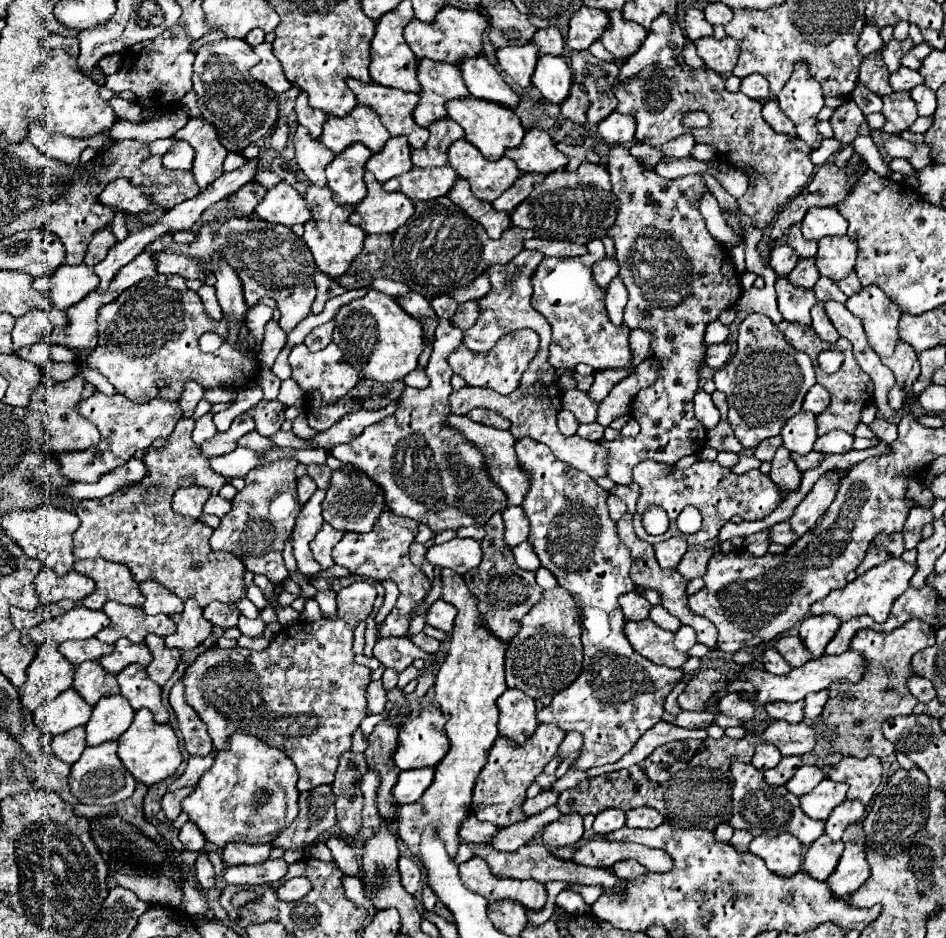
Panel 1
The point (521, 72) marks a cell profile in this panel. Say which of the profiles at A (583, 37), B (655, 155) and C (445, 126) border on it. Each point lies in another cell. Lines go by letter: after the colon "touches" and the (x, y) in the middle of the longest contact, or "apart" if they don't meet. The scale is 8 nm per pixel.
A: apart
B: apart
C: apart

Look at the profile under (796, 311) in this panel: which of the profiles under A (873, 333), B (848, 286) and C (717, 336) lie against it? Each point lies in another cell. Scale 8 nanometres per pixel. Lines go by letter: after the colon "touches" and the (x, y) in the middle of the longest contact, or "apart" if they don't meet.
A: apart
B: apart
C: apart

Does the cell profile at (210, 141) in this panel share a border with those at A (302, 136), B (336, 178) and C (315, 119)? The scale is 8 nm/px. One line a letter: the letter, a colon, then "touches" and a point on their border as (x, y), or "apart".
A: apart
B: apart
C: apart

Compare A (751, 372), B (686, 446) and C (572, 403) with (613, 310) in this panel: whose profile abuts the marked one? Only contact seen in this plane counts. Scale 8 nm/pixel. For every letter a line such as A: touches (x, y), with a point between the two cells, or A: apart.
A: apart
B: touches (627, 298)
C: apart

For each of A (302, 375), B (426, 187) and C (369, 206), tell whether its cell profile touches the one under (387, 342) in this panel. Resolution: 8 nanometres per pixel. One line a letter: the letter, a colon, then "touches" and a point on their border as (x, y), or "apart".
A: touches (347, 359)
B: apart
C: apart

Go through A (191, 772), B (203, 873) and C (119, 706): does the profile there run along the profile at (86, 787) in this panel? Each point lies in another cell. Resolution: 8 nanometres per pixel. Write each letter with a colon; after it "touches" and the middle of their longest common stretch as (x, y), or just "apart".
A: apart
B: apart
C: touches (101, 743)

